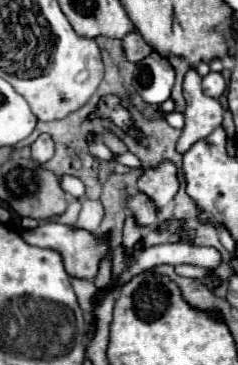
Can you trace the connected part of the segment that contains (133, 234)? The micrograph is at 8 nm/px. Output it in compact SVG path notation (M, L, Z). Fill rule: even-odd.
M129 217L129 219L125 221L125 229L123 229L123 243L121 243L121 247L125 249L127 261L131 261L131 257L133 257L133 247L137 245L137 241L139 241L141 233L145 233L145 229L147 229L147 227L143 227L143 229L141 229L139 225L135 225L133 217Z

